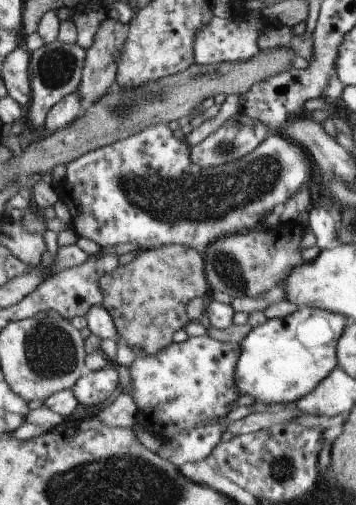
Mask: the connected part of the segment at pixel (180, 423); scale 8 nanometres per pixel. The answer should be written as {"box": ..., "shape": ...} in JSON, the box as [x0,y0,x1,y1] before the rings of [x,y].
{"box":[129,336,241,465],"shape":[[[192,336],[184,343],[175,341],[161,352],[137,357],[129,368],[133,380],[132,397],[139,407],[139,421],[165,439],[158,453],[174,465],[205,460],[221,442],[229,425],[204,425],[220,419],[240,397],[237,390],[237,363],[241,344],[226,343],[210,336]]]}

